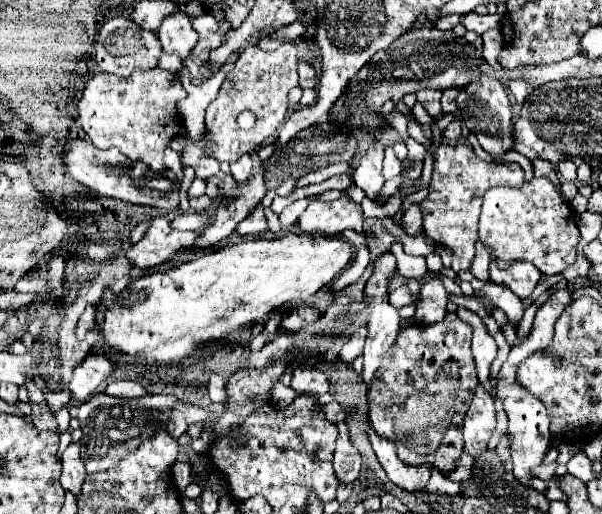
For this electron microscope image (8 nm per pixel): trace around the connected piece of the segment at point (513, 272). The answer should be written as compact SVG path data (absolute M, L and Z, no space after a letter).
M496 261L490 263L490 281L494 281L494 283L504 283L504 285L506 285L508 289L512 289L520 299L526 299L526 297L534 291L540 275L542 275L542 273L540 273L532 263L528 263L528 261L514 261L514 263L512 263L510 267L506 267L506 269L498 267Z

